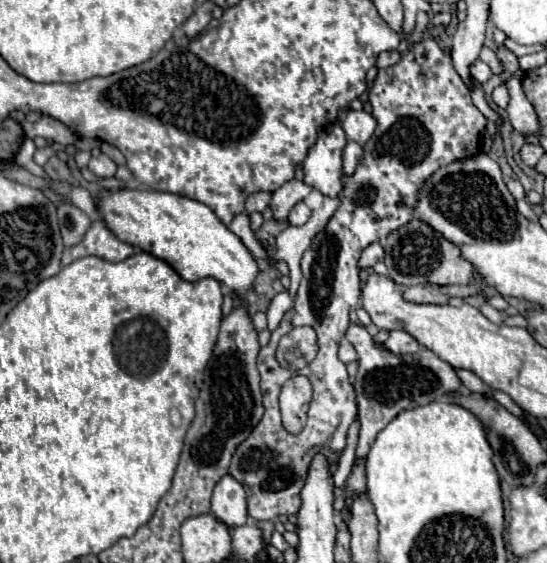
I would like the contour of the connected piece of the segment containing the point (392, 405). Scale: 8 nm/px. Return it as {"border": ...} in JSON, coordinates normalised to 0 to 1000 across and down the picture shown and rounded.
{"border":[[[642,575],[634,586],[634,604],[649,615],[656,629],[656,664],[649,671],[649,700],[656,714],[656,785],[649,799],[649,824],[671,813],[678,789],[693,764],[700,764],[733,728],[751,725],[751,718],[784,718],[806,703],[843,693],[843,675],[832,654],[810,643],[795,625],[773,618],[755,632],[722,632],[697,611],[686,611],[678,593],[660,575]]]}

